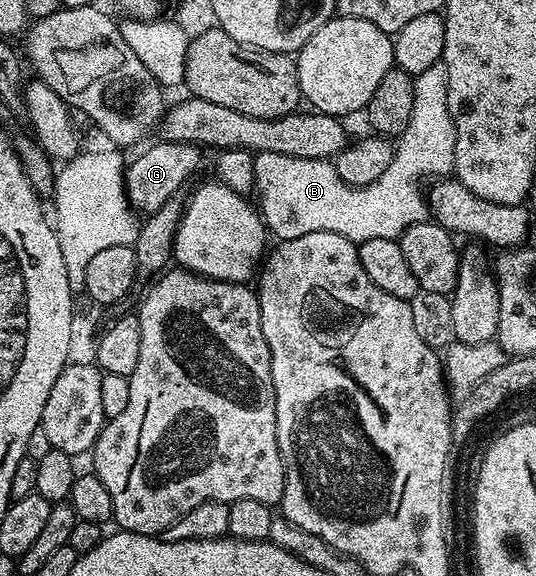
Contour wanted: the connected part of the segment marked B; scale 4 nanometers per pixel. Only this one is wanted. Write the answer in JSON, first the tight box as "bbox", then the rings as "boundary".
{"bbox":[253,60,455,244],"boundary":[[[440,60],[437,64],[433,64],[433,68],[425,68],[425,72],[414,75],[415,87],[413,88],[413,113],[409,116],[409,128],[405,128],[405,132],[399,135],[397,145],[395,147],[395,159],[389,164],[389,168],[385,168],[385,172],[381,172],[381,176],[377,180],[373,180],[373,184],[365,184],[364,186],[350,186],[345,184],[345,180],[341,180],[341,176],[337,176],[337,168],[334,161],[325,158],[302,158],[301,156],[285,156],[281,152],[258,152],[254,155],[255,163],[253,164],[253,172],[255,173],[256,193],[259,194],[258,207],[261,209],[263,221],[272,235],[276,234],[276,239],[286,240],[296,238],[297,236],[305,236],[309,232],[337,232],[337,236],[345,236],[350,242],[356,244],[365,240],[373,240],[374,238],[394,238],[398,239],[403,231],[408,230],[413,224],[428,221],[429,207],[425,197],[424,187],[419,187],[419,181],[426,174],[435,174],[431,176],[447,176],[454,171],[455,168],[455,125],[453,124],[453,116],[449,116],[449,72],[445,72],[445,64]]]}

